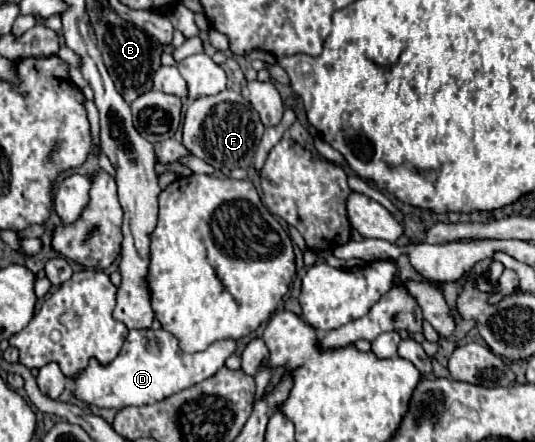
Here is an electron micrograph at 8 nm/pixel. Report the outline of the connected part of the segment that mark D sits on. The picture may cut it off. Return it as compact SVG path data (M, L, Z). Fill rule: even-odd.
M130 330L120 354L108 366L90 362L90 366L82 370L76 380L76 398L100 408L154 404L214 376L234 352L236 340L220 340L210 344L204 352L188 354L180 350L178 338L166 330Z

